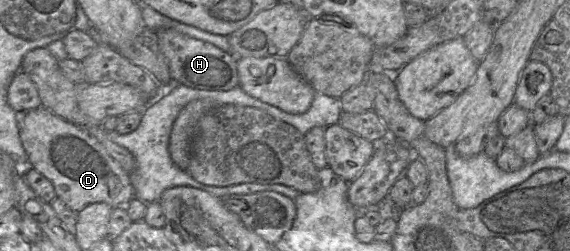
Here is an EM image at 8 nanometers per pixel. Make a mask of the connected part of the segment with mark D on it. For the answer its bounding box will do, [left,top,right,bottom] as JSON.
[19,107,135,211]

